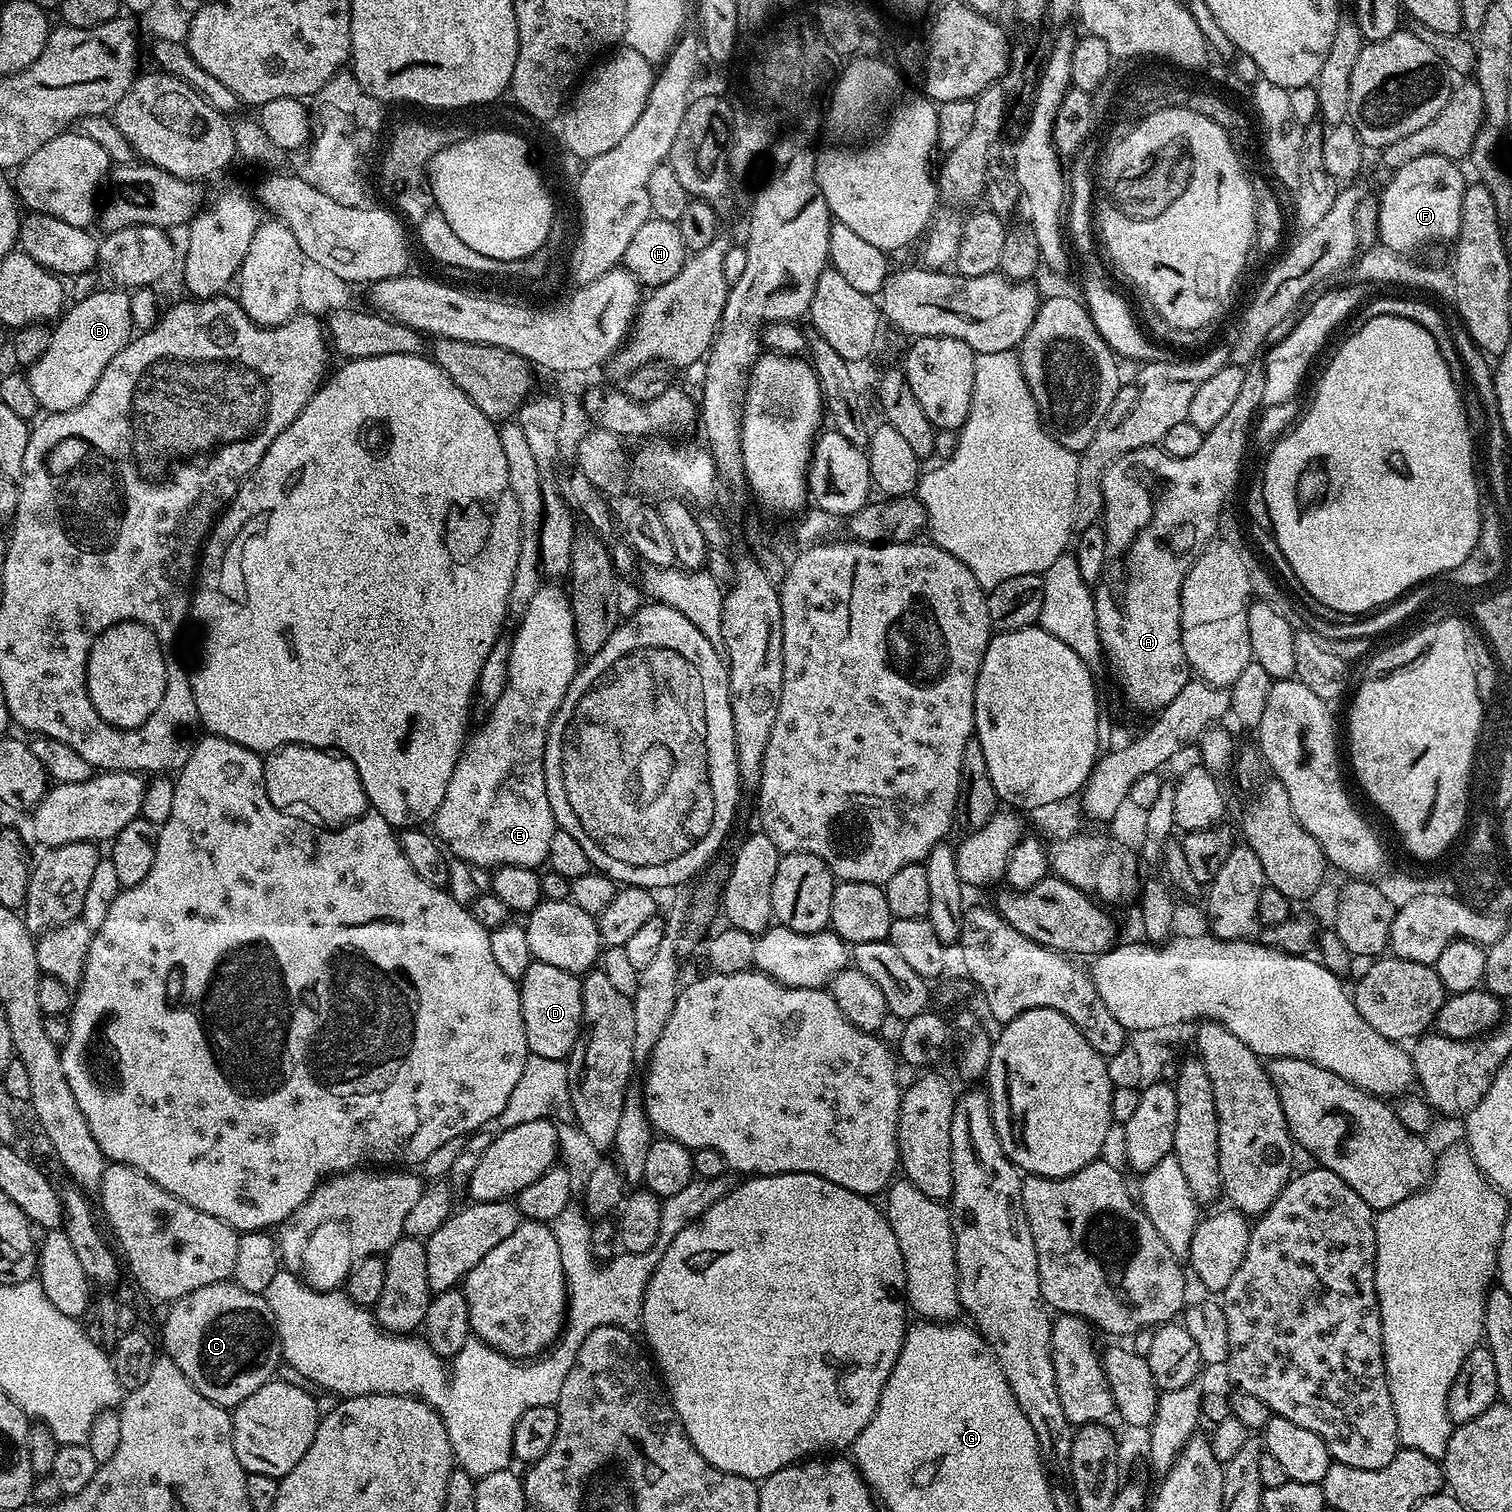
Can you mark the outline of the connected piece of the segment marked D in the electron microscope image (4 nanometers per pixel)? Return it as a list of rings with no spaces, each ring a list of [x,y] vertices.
[[[533,960],[526,974],[518,982],[522,1022],[526,1026],[526,1042],[529,1053],[542,1058],[567,1061],[580,1037],[582,1018],[581,977],[575,972],[558,970],[541,960]]]

